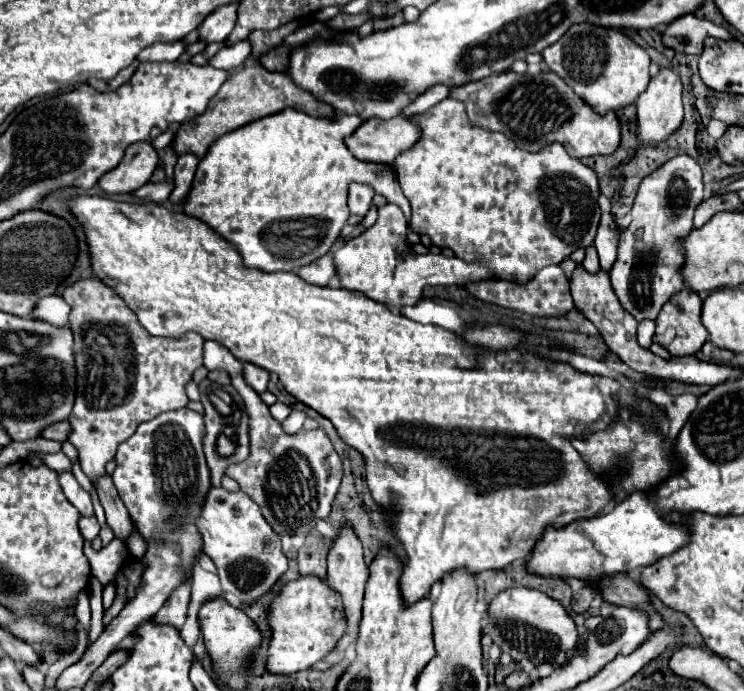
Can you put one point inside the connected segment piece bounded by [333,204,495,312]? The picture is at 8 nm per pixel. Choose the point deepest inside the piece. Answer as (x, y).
(380, 262)

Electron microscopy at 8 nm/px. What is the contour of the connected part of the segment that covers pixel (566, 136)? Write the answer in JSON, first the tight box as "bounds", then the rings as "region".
{"bounds":[451,72,621,158],"region":[[[503,72],[499,76],[489,76],[487,80],[453,88],[451,96],[463,100],[471,124],[501,132],[513,140],[517,148],[527,152],[539,152],[541,148],[559,142],[571,158],[585,158],[611,154],[621,142],[617,114],[597,114],[591,110],[591,106],[581,100],[555,72],[537,76]]]}

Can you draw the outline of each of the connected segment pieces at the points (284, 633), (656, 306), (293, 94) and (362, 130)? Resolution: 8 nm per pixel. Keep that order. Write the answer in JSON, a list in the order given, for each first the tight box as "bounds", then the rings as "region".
[{"bounds":[267,576,345,674],"region":[[[301,576],[293,582],[287,582],[271,600],[267,622],[271,628],[267,672],[293,674],[307,670],[313,664],[321,662],[345,632],[341,595],[331,592],[331,588],[327,588],[325,582],[315,576]]]},{"bounds":[611,156,701,320],"region":[[[675,156],[643,180],[631,208],[631,226],[621,232],[619,254],[611,268],[613,290],[635,320],[655,320],[663,304],[685,286],[679,272],[685,264],[683,240],[693,230],[693,212],[701,202],[701,168],[691,156]]]},{"bounds":[175,20,335,158],"region":[[[293,20],[285,26],[279,26],[271,32],[251,32],[249,40],[251,40],[251,46],[253,46],[253,52],[251,56],[243,62],[243,66],[233,72],[229,76],[229,80],[225,80],[223,88],[219,88],[219,92],[211,98],[211,104],[207,106],[207,112],[203,112],[203,116],[197,116],[195,120],[187,122],[187,124],[181,124],[175,132],[175,148],[177,148],[177,154],[183,154],[185,150],[187,152],[195,152],[199,158],[205,156],[205,152],[209,150],[209,146],[221,138],[223,134],[231,132],[231,130],[237,130],[253,120],[259,120],[259,118],[265,118],[265,116],[271,116],[271,114],[277,114],[285,108],[295,108],[295,110],[301,110],[309,116],[317,116],[317,118],[335,118],[335,108],[331,108],[329,104],[325,102],[319,102],[311,92],[299,88],[291,76],[287,74],[279,74],[279,72],[267,72],[259,60],[261,56],[265,56],[265,52],[269,48],[275,48],[283,42],[283,38],[291,32],[295,32],[303,22],[301,20]]]},{"bounds":[345,118,419,164],"region":[[[391,118],[391,120],[367,120],[351,136],[345,138],[349,152],[363,160],[375,164],[393,164],[395,156],[411,148],[419,140],[419,128],[411,118]]]}]

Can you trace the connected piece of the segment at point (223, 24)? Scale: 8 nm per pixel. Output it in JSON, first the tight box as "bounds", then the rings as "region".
{"bounds":[199,4,239,42],"region":[[[227,4],[223,8],[217,8],[211,16],[207,16],[207,20],[203,20],[203,24],[199,26],[199,32],[201,32],[201,40],[205,42],[223,42],[235,22],[237,22],[237,6],[239,4]]]}

